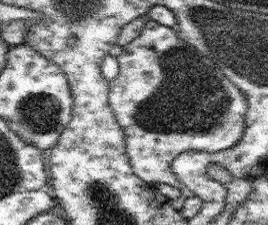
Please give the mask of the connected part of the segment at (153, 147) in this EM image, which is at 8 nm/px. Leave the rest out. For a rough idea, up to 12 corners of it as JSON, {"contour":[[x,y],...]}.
{"contour":[[153,20],[122,47],[109,104],[132,171],[245,132],[248,97]]}

